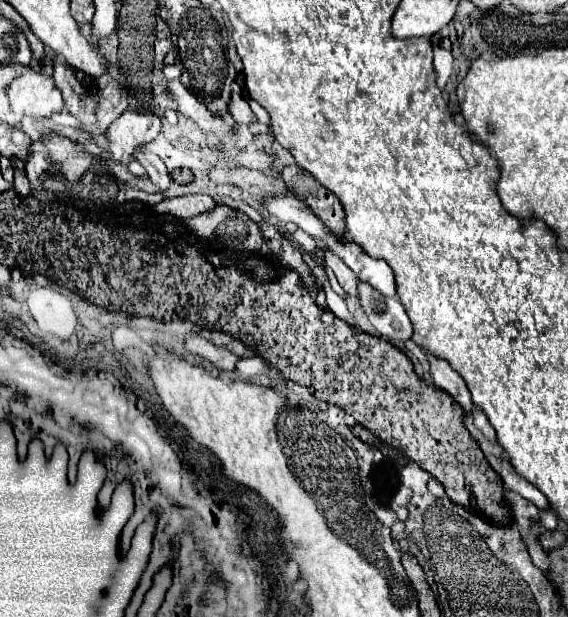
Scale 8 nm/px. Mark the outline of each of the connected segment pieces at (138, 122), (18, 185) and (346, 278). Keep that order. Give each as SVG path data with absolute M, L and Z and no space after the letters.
M126 110L106 130L106 150L114 162L122 162L124 156L134 156L144 144L152 142L160 134L160 118L154 114L142 114Z
M12 160L12 166L14 166L14 190L20 196L30 196L32 188L28 184L28 178L24 176L24 162L22 160Z
M330 250L326 252L326 266L330 266L330 268L334 270L334 274L336 274L340 286L344 288L344 292L346 292L348 296L352 296L352 298L358 298L358 296L356 296L356 284L358 284L356 274L354 274L334 252L330 252Z

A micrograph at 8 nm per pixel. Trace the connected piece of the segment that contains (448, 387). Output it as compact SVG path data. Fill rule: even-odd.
M428 356L428 362L430 362L430 374L434 380L434 386L448 392L464 408L466 414L472 414L474 404L470 400L470 390L466 388L466 382L462 380L462 376L456 370L452 370L448 362L440 358Z

